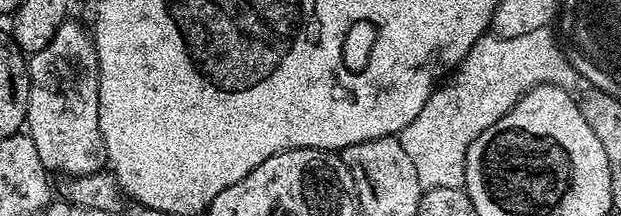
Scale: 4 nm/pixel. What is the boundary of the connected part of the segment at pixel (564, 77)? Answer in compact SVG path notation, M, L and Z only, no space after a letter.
M546 28L513 37L495 35L479 37L451 76L443 82L445 85L441 89L440 86L433 88L430 99L426 99L426 107L418 111L418 119L414 119L414 123L410 123L398 134L402 147L406 147L406 155L410 155L410 163L414 163L414 171L418 171L418 179L424 189L438 187L464 189L466 151L470 151L470 143L474 143L474 139L478 139L478 135L482 135L486 127L494 127L494 123L498 123L498 119L502 119L502 115L506 115L506 111L515 107L518 99L534 87L539 85L572 87L572 84L577 83L578 76L572 69L565 50L560 50L560 45L552 32L551 28Z

